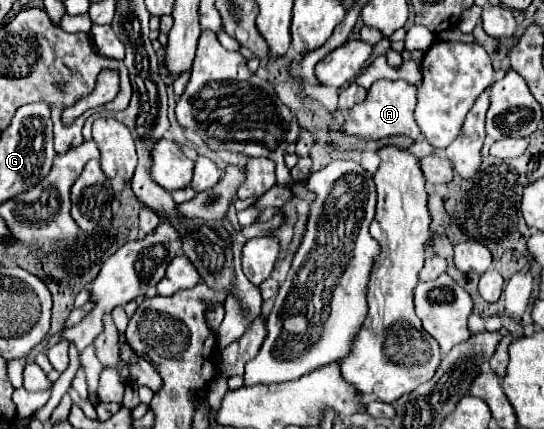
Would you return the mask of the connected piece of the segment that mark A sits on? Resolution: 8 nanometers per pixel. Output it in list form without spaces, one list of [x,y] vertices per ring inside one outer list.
[[[379,79],[369,87],[365,101],[355,105],[353,109],[349,109],[347,119],[341,125],[341,133],[353,135],[359,139],[367,139],[367,141],[385,139],[391,135],[407,135],[415,141],[417,137],[421,137],[421,131],[413,119],[415,101],[417,101],[417,87],[415,85],[411,85],[403,79],[397,79],[397,81]]]

